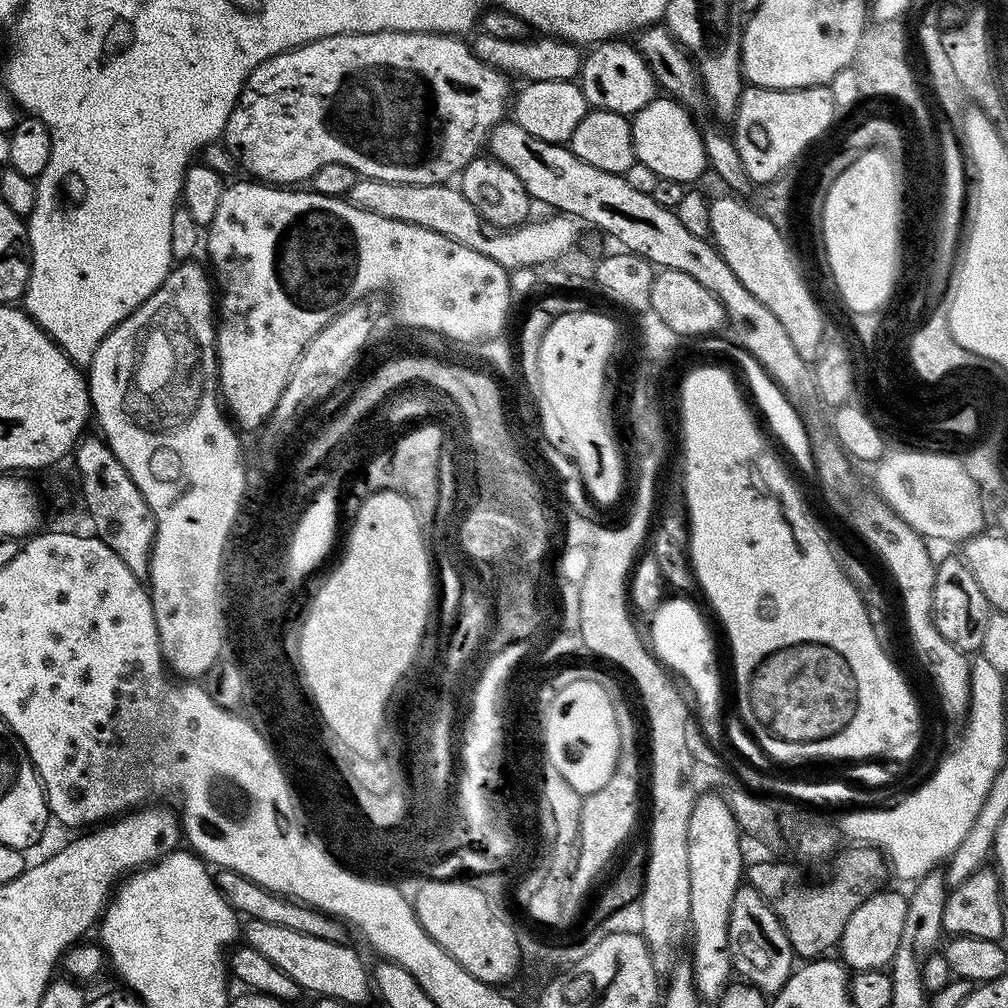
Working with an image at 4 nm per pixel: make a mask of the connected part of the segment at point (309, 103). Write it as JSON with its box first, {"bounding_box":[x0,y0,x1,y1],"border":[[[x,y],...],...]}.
{"bounding_box":[222,32,510,186],"border":[[[344,32],[340,36],[324,36],[321,40],[315,40],[309,44],[304,44],[300,48],[292,48],[288,52],[283,52],[277,56],[270,57],[266,62],[259,64],[250,74],[250,78],[244,83],[244,88],[240,92],[240,97],[236,100],[234,110],[228,119],[228,125],[224,127],[224,134],[222,137],[223,143],[226,145],[228,152],[238,161],[239,167],[244,167],[246,171],[253,172],[251,174],[257,181],[267,182],[272,186],[296,186],[299,180],[304,182],[311,181],[312,175],[318,170],[322,170],[322,166],[330,166],[331,164],[345,164],[355,170],[361,177],[369,176],[375,180],[382,182],[406,182],[407,184],[447,184],[455,181],[462,169],[464,169],[469,162],[476,159],[478,153],[487,145],[488,137],[491,136],[492,131],[496,125],[505,119],[504,111],[509,111],[510,108],[510,92],[508,96],[508,84],[504,73],[499,72],[498,69],[492,68],[484,60],[479,60],[477,56],[472,53],[472,45],[467,39],[461,38],[456,34],[445,34],[442,32]]]}

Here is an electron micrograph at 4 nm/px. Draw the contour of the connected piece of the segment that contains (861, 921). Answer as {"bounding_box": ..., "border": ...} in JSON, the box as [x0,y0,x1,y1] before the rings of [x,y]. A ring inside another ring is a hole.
{"bounding_box":[838,891,908,972],"border":[[[888,891],[876,892],[865,904],[858,906],[854,914],[850,914],[838,945],[839,959],[849,969],[856,972],[865,972],[875,968],[884,970],[896,957],[896,951],[902,942],[902,926],[906,926],[908,896],[905,893]]]}

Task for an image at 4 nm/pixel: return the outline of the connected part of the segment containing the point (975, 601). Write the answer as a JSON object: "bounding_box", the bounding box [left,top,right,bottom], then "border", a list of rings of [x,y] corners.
{"bounding_box":[932,555,992,654],"border":[[[959,555],[939,559],[932,604],[935,624],[947,641],[966,654],[981,649],[992,615],[992,607],[982,593],[982,588],[974,578],[973,572]]]}

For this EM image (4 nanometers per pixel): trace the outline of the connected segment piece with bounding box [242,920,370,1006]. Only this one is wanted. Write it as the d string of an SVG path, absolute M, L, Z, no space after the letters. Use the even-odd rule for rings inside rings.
M248 920L242 932L243 939L258 954L263 954L278 966L305 993L316 992L317 997L329 996L335 1000L345 1000L349 1006L364 1004L370 996L370 972L360 961L360 956L352 948L344 944L336 944L335 939L323 940L306 934L298 934L294 930L286 930L286 926L274 926L270 922Z

